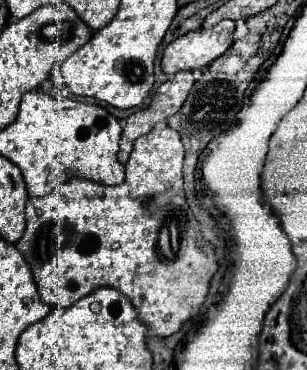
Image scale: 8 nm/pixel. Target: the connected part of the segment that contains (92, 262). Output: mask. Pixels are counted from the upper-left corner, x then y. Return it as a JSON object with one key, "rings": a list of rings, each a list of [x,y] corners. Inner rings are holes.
{"rings":[[[160,125],[136,139],[126,163],[124,183],[110,187],[74,177],[46,197],[30,197],[26,203],[26,231],[16,247],[30,263],[42,301],[56,307],[70,307],[94,289],[110,285],[132,299],[142,321],[160,337],[176,333],[190,317],[194,317],[206,301],[218,261],[214,245],[202,239],[198,221],[194,213],[190,213],[182,187],[182,161],[184,147],[178,131]],[[160,229],[172,229],[170,251],[160,245]]]}

